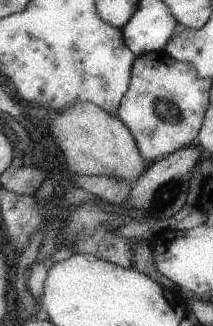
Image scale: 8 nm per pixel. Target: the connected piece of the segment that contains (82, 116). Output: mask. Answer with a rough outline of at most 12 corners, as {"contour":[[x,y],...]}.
{"contour":[[77,101],[50,114],[69,173],[131,185],[148,162],[116,115]]}

